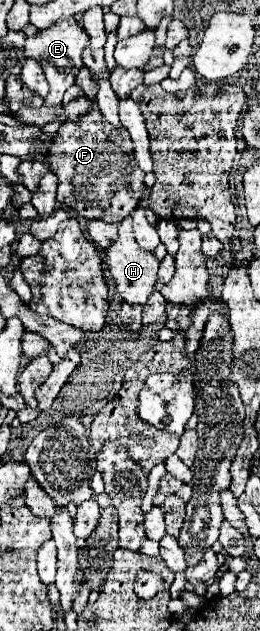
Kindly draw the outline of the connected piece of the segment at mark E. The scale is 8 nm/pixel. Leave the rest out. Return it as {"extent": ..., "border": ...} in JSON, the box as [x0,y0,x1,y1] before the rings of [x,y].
{"extent":[24,17,88,107],"border":[[[60,17],[54,25],[48,29],[42,29],[38,35],[28,37],[24,43],[24,55],[30,59],[36,59],[46,75],[46,81],[50,83],[50,93],[44,99],[46,107],[56,107],[62,103],[62,95],[66,93],[68,87],[74,85],[74,75],[78,73],[78,67],[82,67],[82,49],[88,43],[88,35],[78,23],[76,17]]]}

